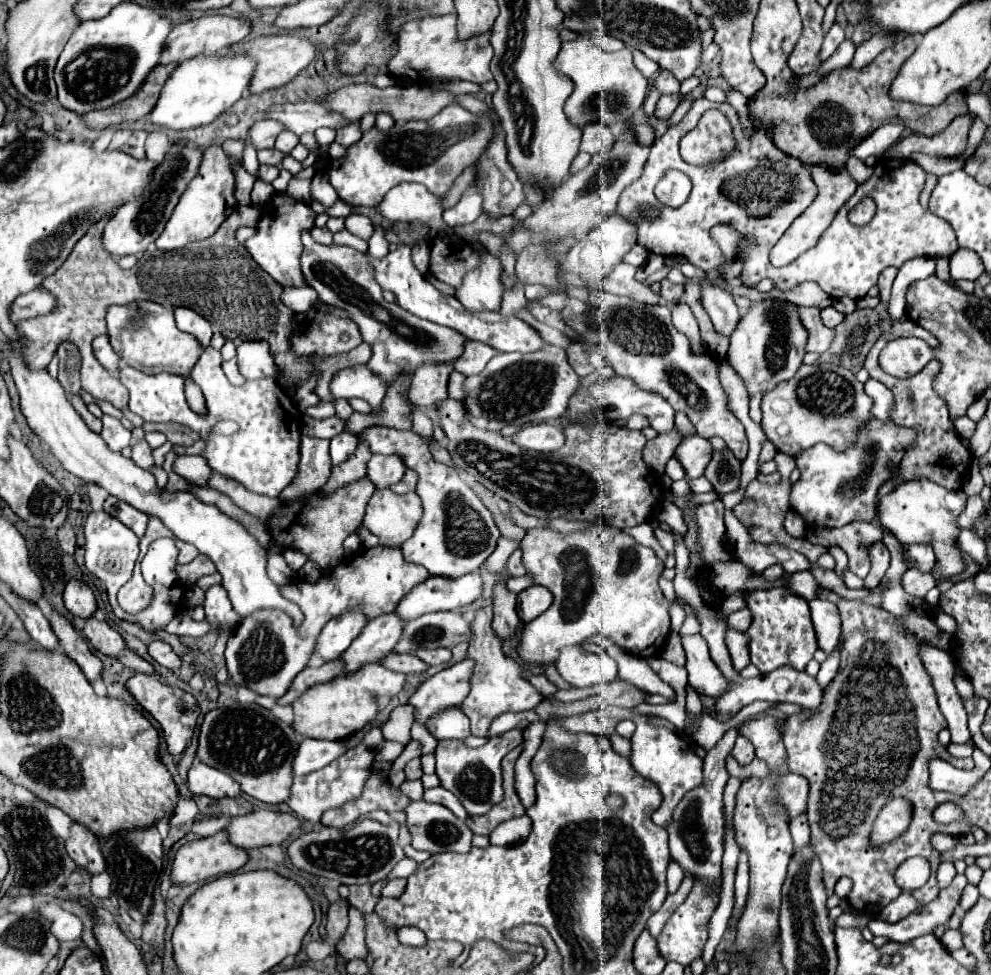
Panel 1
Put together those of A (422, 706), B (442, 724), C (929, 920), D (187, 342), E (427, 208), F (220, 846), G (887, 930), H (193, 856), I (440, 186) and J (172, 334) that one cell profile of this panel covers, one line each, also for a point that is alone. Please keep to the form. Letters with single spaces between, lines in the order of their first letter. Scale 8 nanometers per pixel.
A
B
C G
D J
E
F H
I

